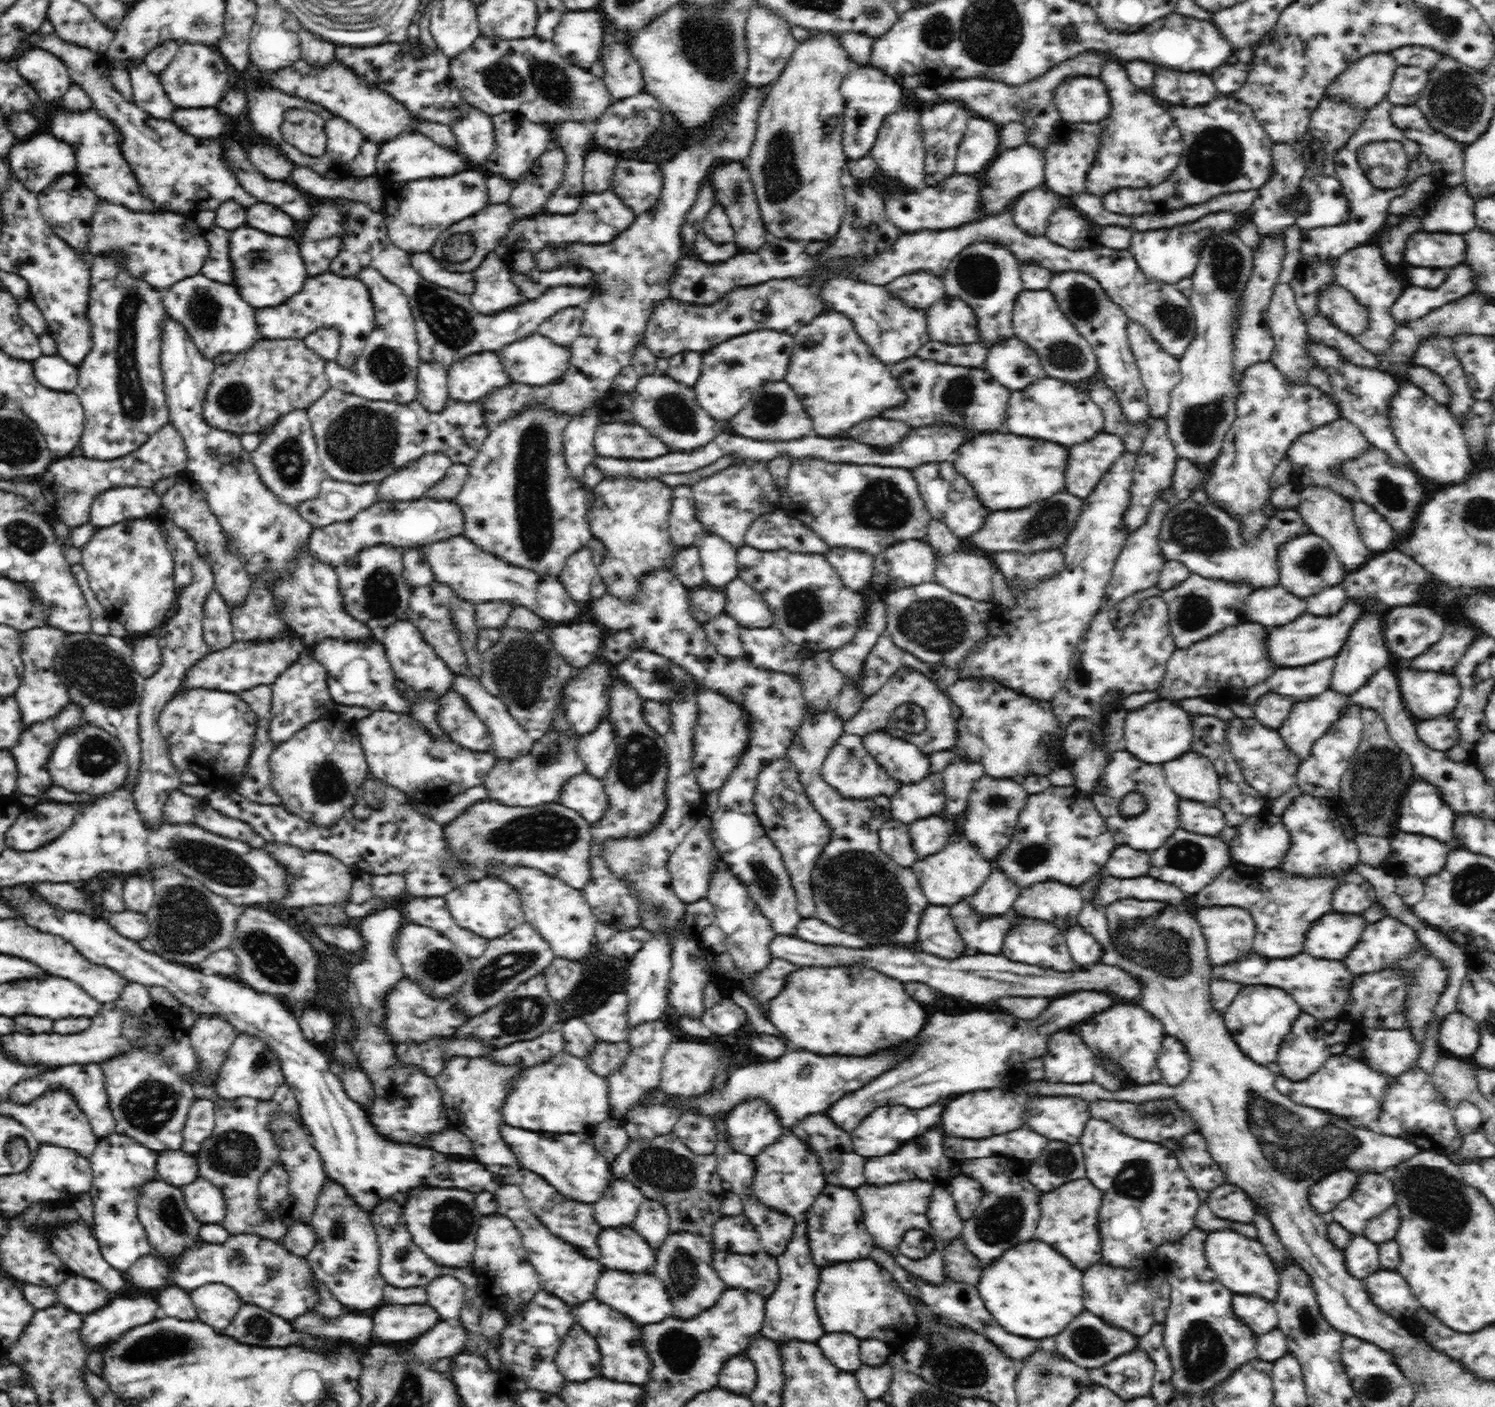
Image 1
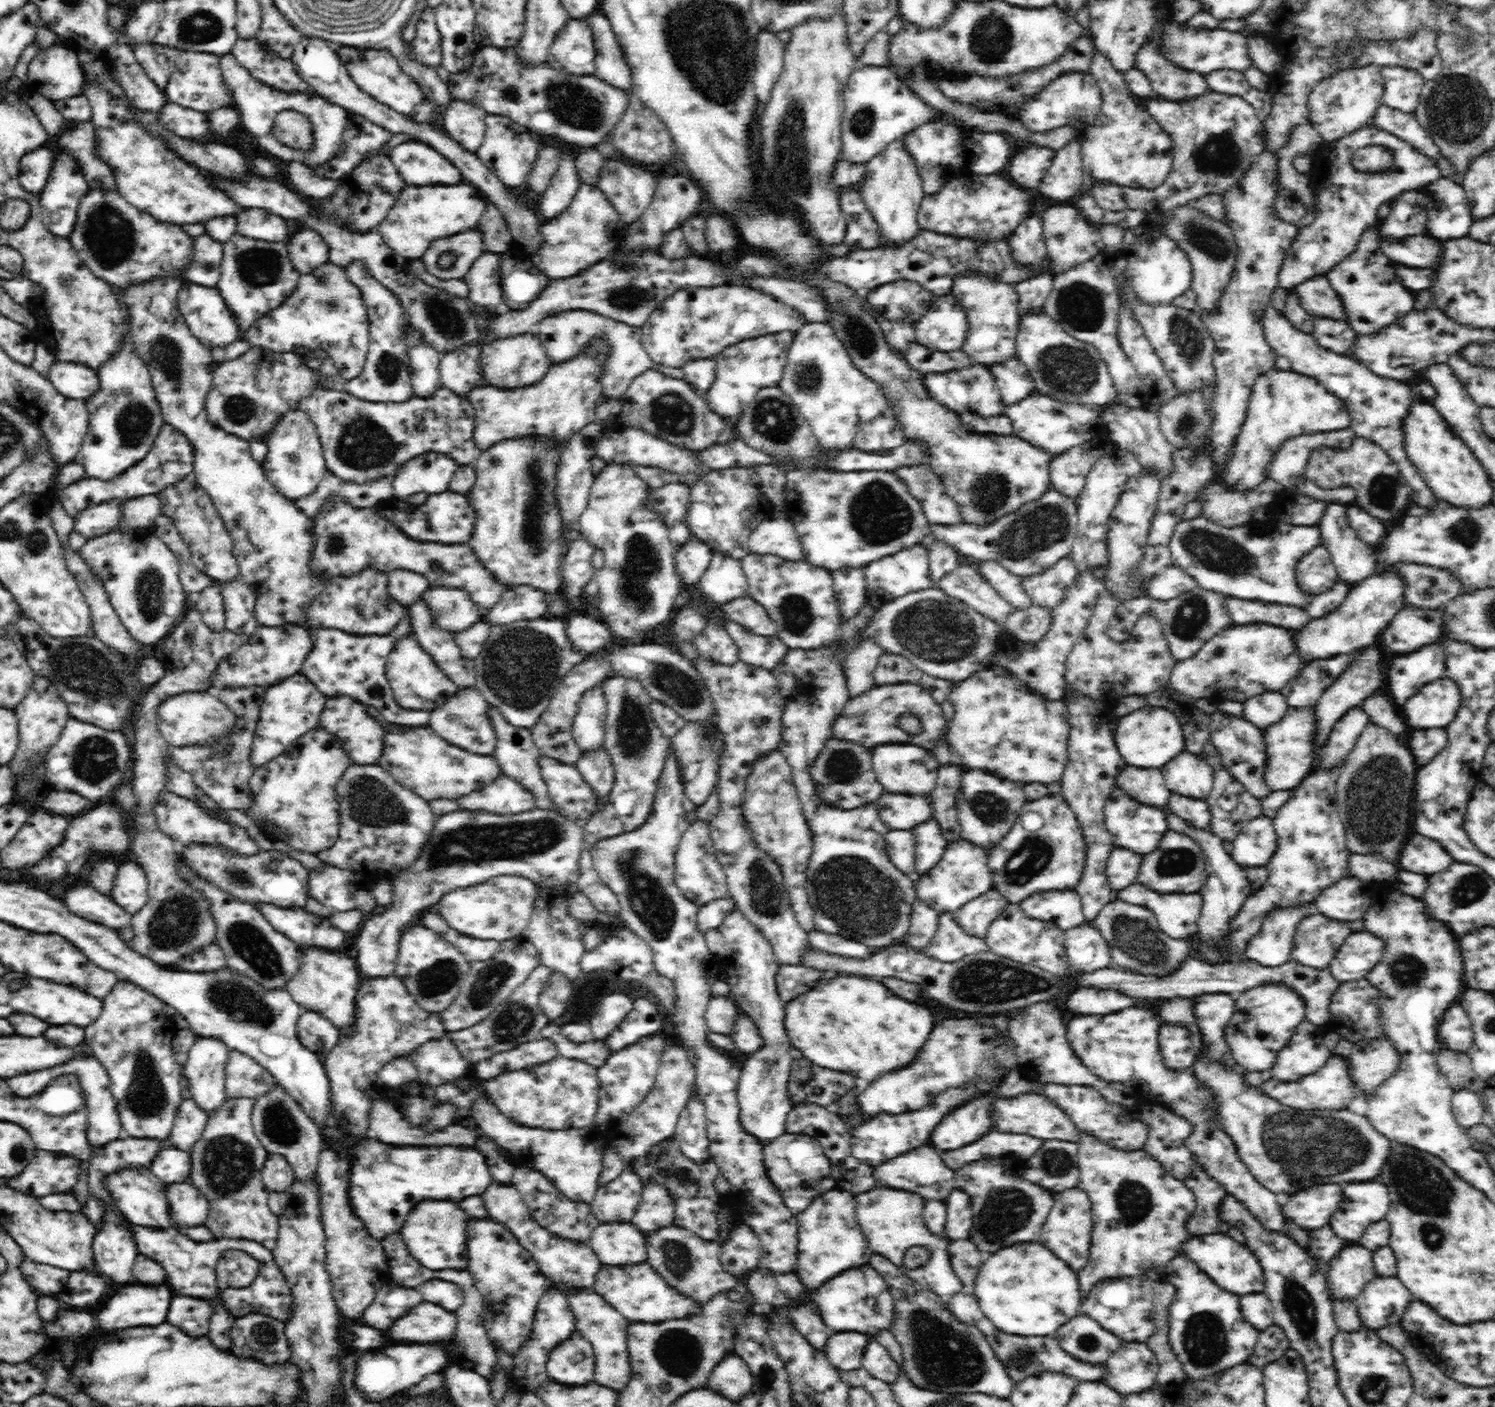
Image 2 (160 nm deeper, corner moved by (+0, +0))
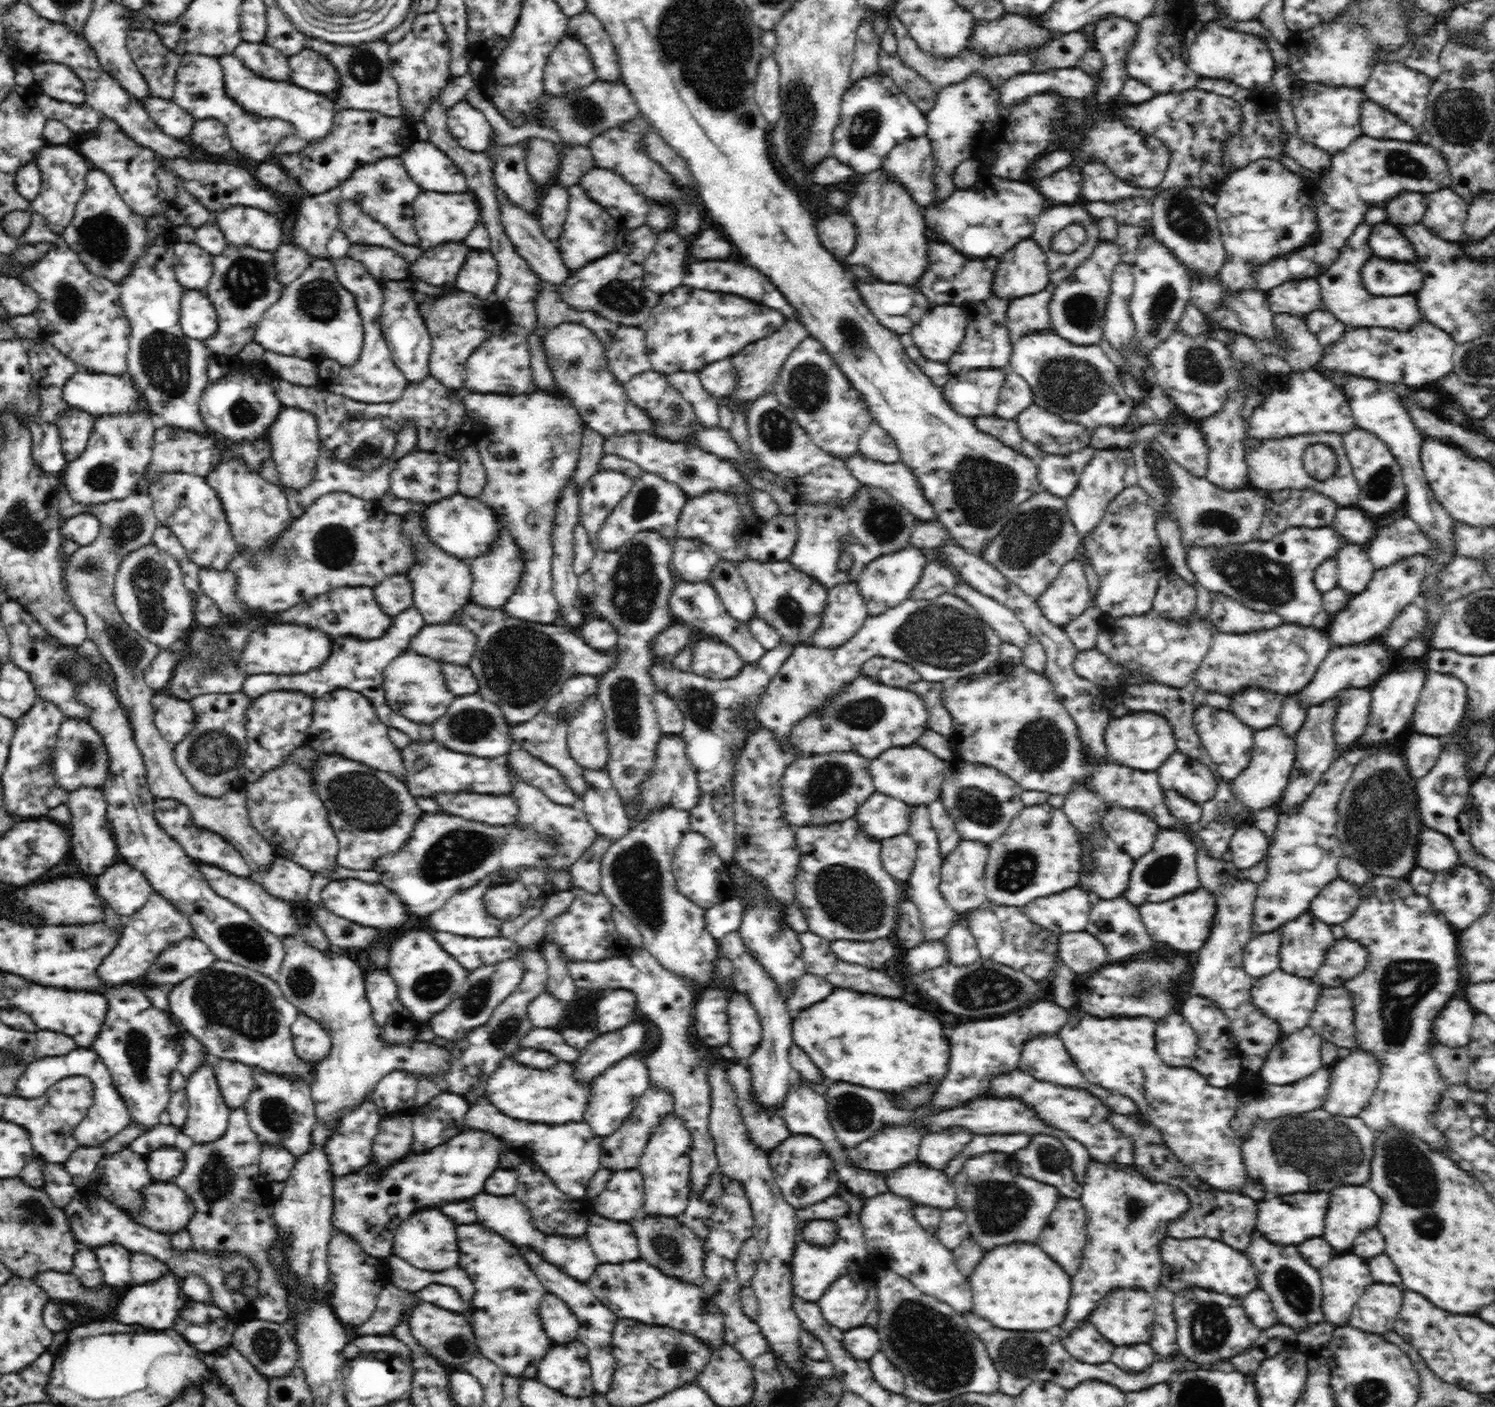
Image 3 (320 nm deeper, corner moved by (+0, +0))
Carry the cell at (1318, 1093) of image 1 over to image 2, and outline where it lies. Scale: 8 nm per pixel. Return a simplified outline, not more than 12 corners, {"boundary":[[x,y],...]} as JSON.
{"boundary":[[1335,1055],[1294,1082],[1260,1090],[1284,1106],[1347,1109],[1360,1095],[1347,1059]]}

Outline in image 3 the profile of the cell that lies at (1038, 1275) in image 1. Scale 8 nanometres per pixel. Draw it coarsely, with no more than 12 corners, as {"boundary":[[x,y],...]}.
{"boundary":[[1032,1244],[998,1246],[970,1274],[974,1312],[1048,1330],[1070,1276]]}

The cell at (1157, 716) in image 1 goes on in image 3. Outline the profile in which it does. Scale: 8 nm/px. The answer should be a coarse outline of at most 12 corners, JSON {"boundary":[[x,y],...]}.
{"boundary":[[1152,712],[1110,720],[1108,756],[1156,771],[1177,752],[1168,720]]}

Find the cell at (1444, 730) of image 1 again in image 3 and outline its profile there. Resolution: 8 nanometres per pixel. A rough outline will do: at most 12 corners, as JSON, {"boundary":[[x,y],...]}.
{"boundary":[[1408,731],[1401,749],[1418,780],[1434,768],[1444,749],[1439,737]]}

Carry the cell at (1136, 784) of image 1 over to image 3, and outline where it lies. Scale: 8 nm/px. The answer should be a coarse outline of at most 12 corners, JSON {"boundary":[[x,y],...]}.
{"boundary":[[1128,807],[1108,808],[1101,826],[1135,861],[1162,829]]}

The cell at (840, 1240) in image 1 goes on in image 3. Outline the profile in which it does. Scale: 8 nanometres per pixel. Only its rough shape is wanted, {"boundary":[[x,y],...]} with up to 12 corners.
{"boundary":[[836,1195],[799,1209],[833,1220],[832,1246],[796,1243],[792,1294],[816,1303],[869,1252],[858,1215]]}

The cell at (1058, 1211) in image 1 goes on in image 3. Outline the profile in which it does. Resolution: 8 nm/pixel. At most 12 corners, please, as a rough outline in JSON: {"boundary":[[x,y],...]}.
{"boundary":[[1062,1197],[1040,1248],[1076,1274],[1086,1243],[1081,1199]]}

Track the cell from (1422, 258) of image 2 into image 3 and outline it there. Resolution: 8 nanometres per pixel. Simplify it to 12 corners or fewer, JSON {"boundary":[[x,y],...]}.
{"boundary":[[1371,225],[1368,245],[1380,258],[1416,260],[1412,243],[1394,226]]}

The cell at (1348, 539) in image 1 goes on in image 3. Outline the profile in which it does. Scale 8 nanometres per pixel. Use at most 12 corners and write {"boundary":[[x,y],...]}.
{"boundary":[[1349,543],[1335,554],[1339,587],[1360,594],[1374,565],[1365,546]]}

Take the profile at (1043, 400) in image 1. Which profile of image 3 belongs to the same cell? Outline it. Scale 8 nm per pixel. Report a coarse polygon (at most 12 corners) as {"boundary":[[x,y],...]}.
{"boundary":[[1037,404],[1016,422],[1044,454],[1088,447],[1083,426]]}

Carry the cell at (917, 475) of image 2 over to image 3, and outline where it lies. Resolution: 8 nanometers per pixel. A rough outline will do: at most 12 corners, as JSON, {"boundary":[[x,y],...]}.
{"boundary":[[859,450],[843,457],[852,476],[878,487],[918,521],[936,511],[916,474],[902,461],[885,463]]}

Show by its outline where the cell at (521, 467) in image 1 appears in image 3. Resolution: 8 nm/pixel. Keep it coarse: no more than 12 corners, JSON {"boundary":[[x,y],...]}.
{"boundary":[[502,525],[496,544],[468,561],[468,602],[492,610],[514,594],[518,543]]}

